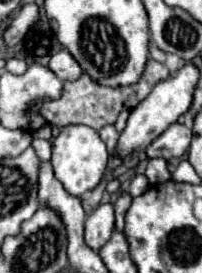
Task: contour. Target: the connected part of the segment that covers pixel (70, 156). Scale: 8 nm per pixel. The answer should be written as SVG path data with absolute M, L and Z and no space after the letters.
M75 124L75 126L65 126L59 130L59 136L51 140L51 164L53 164L53 172L55 178L63 184L63 188L71 194L71 196L81 196L87 190L93 190L105 172L107 160L109 160L109 152L105 148L105 142L101 142L101 136L83 124Z

